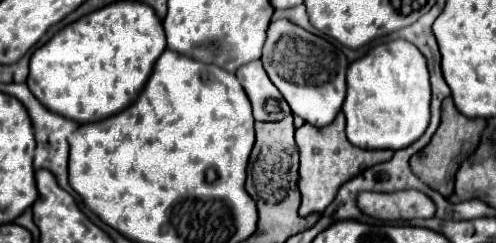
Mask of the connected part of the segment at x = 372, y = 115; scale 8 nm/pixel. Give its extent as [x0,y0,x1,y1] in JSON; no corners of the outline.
[342,39,430,149]

